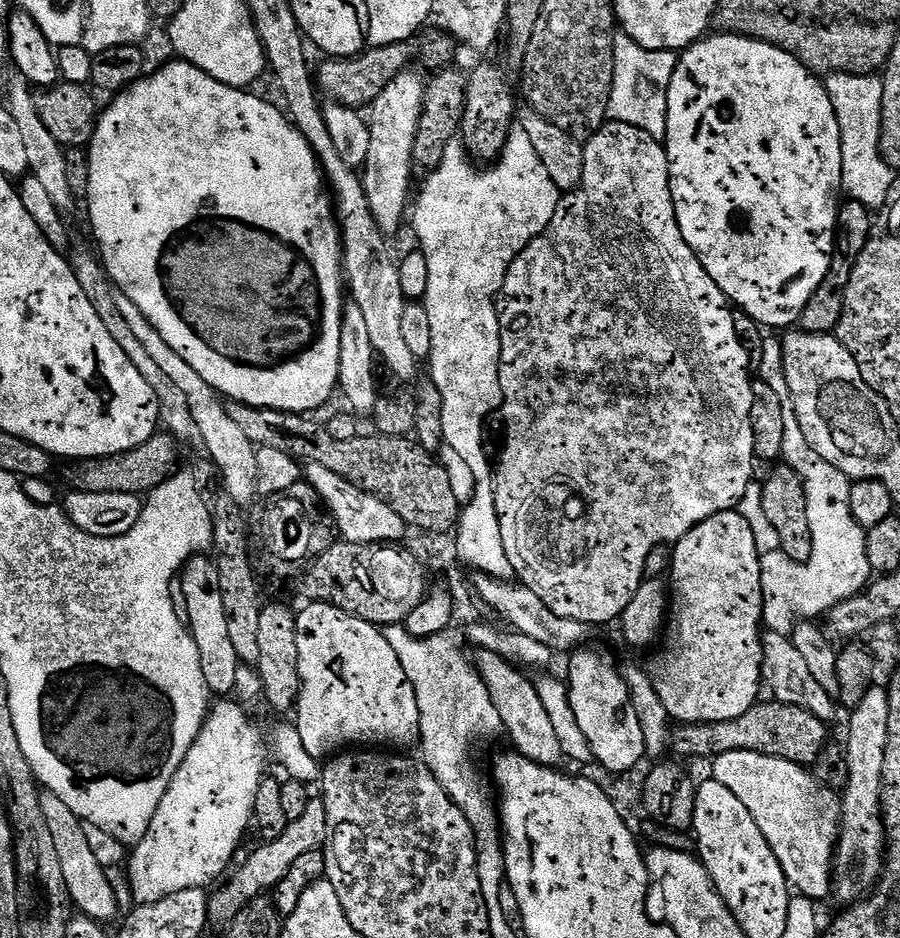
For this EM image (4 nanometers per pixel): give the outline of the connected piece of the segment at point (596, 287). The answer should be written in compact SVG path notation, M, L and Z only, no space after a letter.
M609 119L599 128L590 139L583 141L584 145L584 165L582 166L582 182L573 192L565 192L561 195L558 202L558 210L554 210L554 218L550 226L538 238L534 238L514 258L510 270L504 279L504 285L500 287L498 297L498 311L500 313L500 385L502 386L502 413L504 412L504 449L500 452L500 465L497 463L494 468L494 483L496 486L496 509L500 515L500 525L502 526L502 546L506 546L506 558L510 558L515 579L524 584L558 618L570 618L574 622L582 622L589 626L595 624L608 624L619 621L626 606L630 606L630 598L638 590L638 586L646 578L644 567L646 566L646 554L654 550L654 546L659 544L675 545L694 526L706 522L706 518L714 518L714 514L733 511L739 505L740 499L746 494L746 490L754 482L752 476L752 464L756 460L754 450L754 430L752 429L752 382L753 373L749 369L749 362L746 350L742 348L742 342L738 340L737 331L734 330L733 309L730 301L724 295L723 290L706 274L702 262L690 250L686 238L682 238L682 230L678 226L678 218L674 210L674 202L670 194L670 174L668 173L668 150L661 141L650 138L646 130L638 130L638 126L630 126L626 122L618 122Z

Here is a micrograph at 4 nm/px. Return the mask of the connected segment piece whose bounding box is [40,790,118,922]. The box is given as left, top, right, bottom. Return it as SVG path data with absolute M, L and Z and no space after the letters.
M44 790L40 793L42 802L42 814L46 817L46 823L50 829L58 858L62 865L62 874L66 877L66 890L70 890L72 907L79 915L89 916L101 922L109 922L118 914L116 896L112 880L107 877L107 870L98 862L98 858L92 851L92 847L86 839L84 821L58 798L58 794Z

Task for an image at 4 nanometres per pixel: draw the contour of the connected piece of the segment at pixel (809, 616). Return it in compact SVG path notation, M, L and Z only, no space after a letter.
M782 399L782 418L786 422L786 435L782 438L782 460L802 478L806 490L806 518L810 518L812 557L807 564L796 564L786 555L781 555L780 568L771 568L768 562L761 563L763 594L763 627L791 637L798 621L815 621L831 608L857 596L864 591L873 575L870 558L866 558L865 529L850 510L850 490L853 481L842 470L830 466L806 442L806 434L798 426L791 400Z

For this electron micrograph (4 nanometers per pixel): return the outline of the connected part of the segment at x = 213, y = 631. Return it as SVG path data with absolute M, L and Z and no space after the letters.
M201 554L193 556L184 565L178 577L178 592L184 595L182 612L186 617L188 631L198 646L198 658L202 661L202 675L206 677L209 693L224 698L236 691L236 669L238 659L234 645L230 642L229 627L226 626L225 607L222 606L221 583L215 559Z

